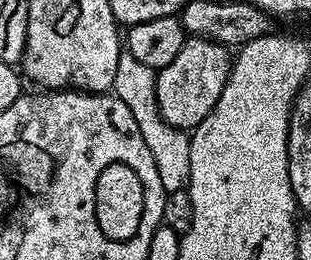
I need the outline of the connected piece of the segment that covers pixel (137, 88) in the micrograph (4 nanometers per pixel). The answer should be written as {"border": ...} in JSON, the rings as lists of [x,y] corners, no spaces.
{"border":[[[127,51],[121,52],[112,91],[116,97],[122,99],[122,103],[126,104],[134,116],[146,147],[150,148],[150,153],[154,155],[162,187],[169,194],[187,188],[190,175],[191,136],[185,130],[178,129],[162,119],[161,112],[158,111],[156,74],[154,69],[139,63],[134,55]]]}

